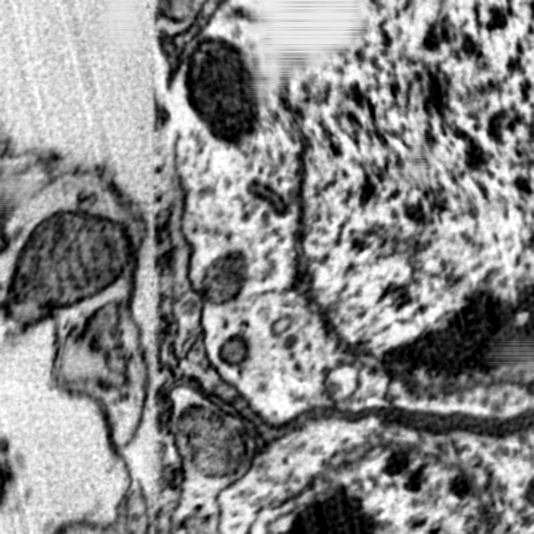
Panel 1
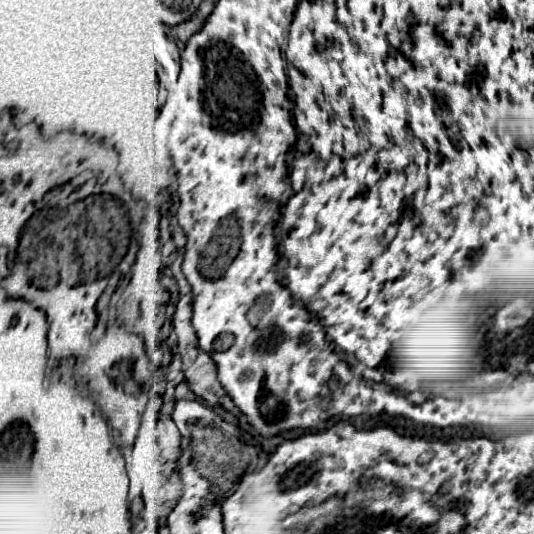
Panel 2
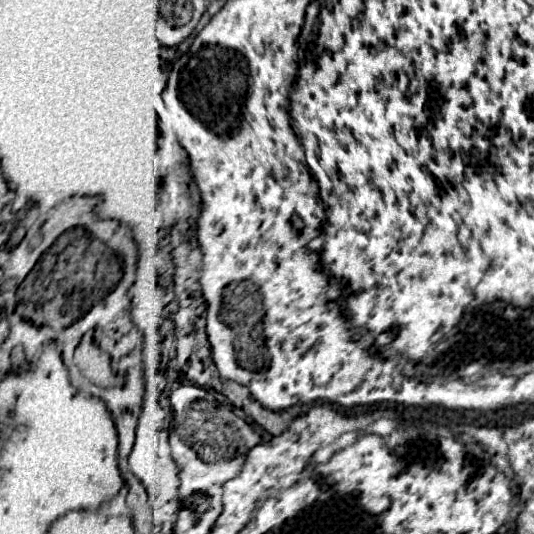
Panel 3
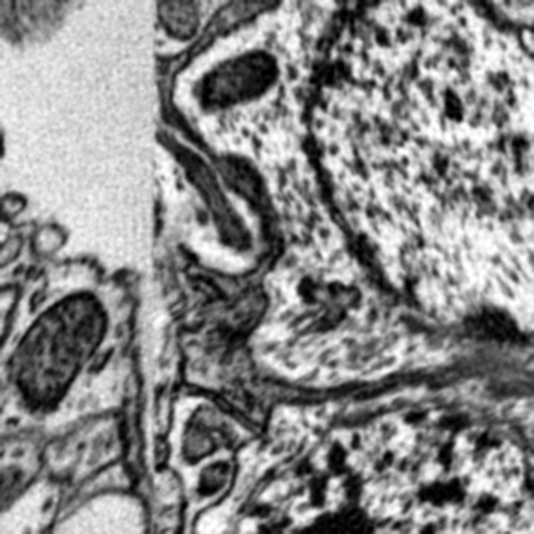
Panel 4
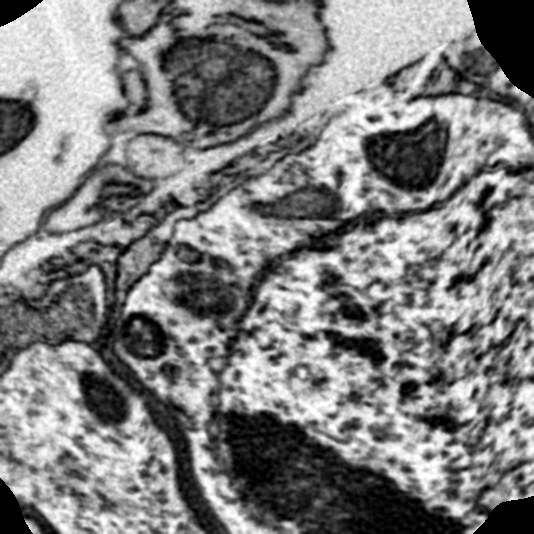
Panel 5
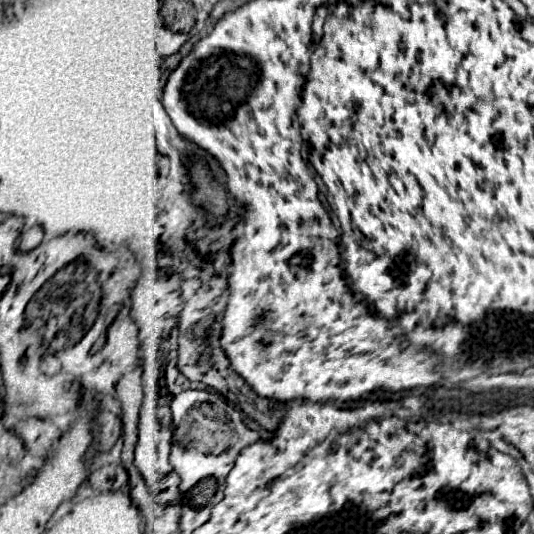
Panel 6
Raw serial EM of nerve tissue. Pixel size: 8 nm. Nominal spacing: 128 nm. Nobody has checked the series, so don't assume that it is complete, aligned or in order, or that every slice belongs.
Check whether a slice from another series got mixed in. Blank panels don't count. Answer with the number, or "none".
none

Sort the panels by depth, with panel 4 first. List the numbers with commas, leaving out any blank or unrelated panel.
4, 6, 3, 1, 2, 5

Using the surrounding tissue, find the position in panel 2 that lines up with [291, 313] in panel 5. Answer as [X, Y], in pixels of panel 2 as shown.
[319, 268]

